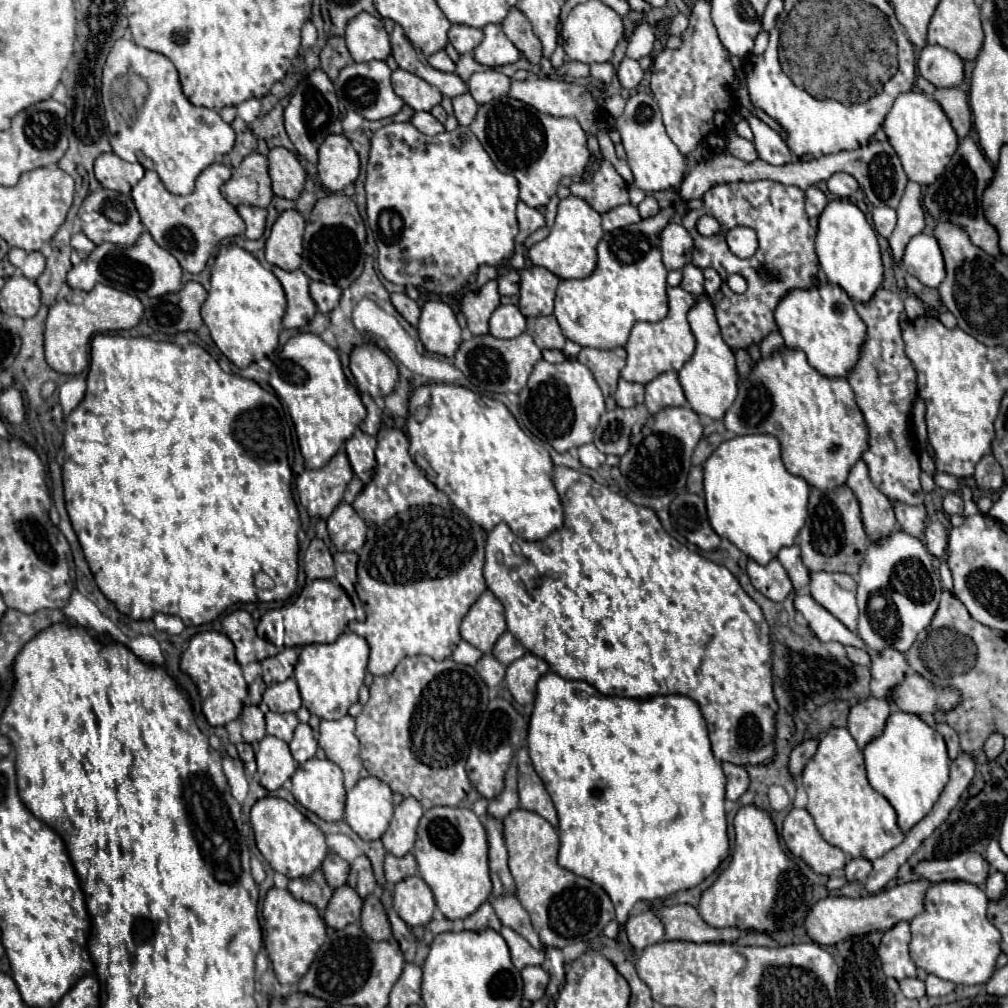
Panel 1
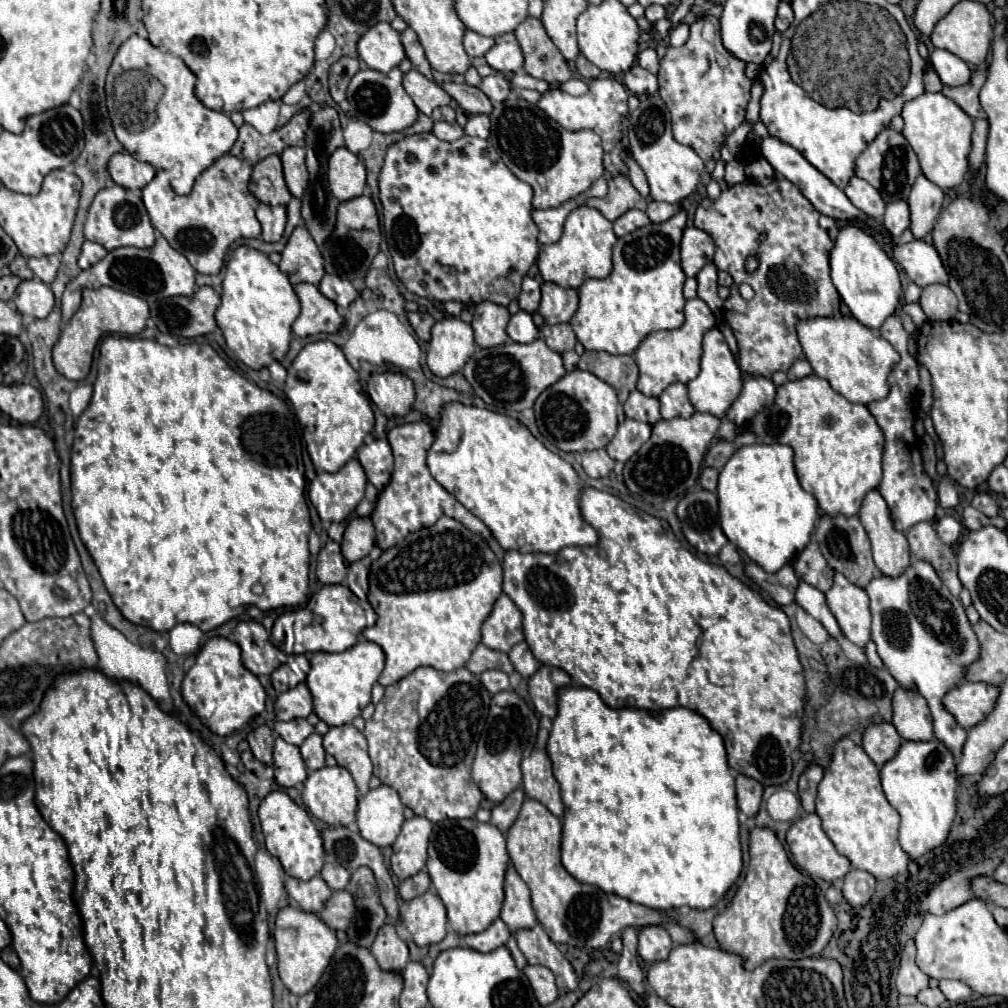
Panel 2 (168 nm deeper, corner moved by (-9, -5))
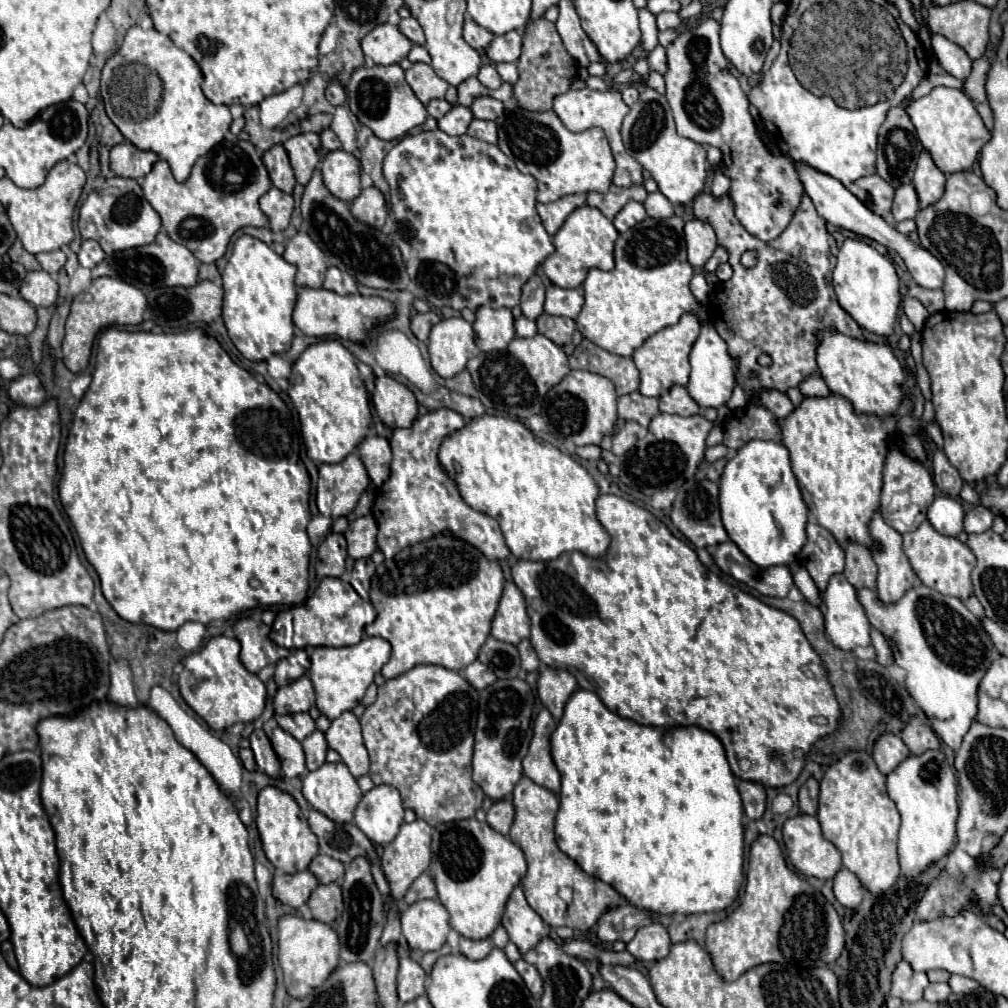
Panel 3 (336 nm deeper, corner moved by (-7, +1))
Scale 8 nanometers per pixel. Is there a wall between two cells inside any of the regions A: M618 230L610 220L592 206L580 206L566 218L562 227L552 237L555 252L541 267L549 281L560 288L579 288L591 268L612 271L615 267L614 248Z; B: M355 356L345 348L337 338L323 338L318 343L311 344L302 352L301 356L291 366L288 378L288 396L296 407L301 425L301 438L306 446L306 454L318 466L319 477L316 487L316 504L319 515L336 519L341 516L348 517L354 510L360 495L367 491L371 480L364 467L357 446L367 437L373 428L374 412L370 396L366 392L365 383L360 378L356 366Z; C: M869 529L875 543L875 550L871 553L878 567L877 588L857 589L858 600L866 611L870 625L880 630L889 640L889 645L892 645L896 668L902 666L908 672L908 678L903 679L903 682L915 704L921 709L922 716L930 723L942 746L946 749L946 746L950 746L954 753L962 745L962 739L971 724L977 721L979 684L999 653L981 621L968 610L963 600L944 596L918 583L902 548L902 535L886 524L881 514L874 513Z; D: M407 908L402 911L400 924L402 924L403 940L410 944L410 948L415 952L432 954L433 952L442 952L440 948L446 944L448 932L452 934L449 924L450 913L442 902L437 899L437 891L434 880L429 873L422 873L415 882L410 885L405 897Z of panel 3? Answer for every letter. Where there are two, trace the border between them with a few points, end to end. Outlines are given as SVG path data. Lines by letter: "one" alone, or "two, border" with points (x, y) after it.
A: one
B: two, border (356, 451), (351, 452), (336, 463), (320, 463), (317, 465)
C: two, border (918, 583), (891, 604), (885, 604), (878, 597), (875, 590)
D: two, border (436, 899), (418, 900), (407, 906)

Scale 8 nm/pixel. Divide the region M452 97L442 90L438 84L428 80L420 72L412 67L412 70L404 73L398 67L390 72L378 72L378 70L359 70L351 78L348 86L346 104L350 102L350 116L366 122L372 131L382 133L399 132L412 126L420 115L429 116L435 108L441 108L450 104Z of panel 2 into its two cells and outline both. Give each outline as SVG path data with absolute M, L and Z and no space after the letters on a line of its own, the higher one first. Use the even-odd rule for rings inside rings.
M398 67L392 68L390 72L378 72L378 70L359 70L351 78L348 86L346 104L350 102L350 116L366 122L372 131L382 133L399 132L412 126L420 116L416 104L410 95L402 87L403 72Z
M413 67L407 74L404 73L402 87L416 104L420 115L430 117L435 108L447 106L452 100L452 97L442 90L438 84L425 78Z

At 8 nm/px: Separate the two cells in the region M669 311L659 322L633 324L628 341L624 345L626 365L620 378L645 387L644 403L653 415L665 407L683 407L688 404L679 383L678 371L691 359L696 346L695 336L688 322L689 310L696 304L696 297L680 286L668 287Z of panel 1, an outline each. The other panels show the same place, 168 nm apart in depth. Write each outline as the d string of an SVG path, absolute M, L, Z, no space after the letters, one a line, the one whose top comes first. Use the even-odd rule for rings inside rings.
M680 286L668 287L669 311L659 322L637 322L633 324L628 341L624 345L626 365L620 378L632 383L646 385L657 376L669 371L678 372L691 359L696 346L695 336L688 322L689 310L696 304L696 297Z
M676 371L663 373L644 387L644 403L650 415L665 407L683 407L688 404Z

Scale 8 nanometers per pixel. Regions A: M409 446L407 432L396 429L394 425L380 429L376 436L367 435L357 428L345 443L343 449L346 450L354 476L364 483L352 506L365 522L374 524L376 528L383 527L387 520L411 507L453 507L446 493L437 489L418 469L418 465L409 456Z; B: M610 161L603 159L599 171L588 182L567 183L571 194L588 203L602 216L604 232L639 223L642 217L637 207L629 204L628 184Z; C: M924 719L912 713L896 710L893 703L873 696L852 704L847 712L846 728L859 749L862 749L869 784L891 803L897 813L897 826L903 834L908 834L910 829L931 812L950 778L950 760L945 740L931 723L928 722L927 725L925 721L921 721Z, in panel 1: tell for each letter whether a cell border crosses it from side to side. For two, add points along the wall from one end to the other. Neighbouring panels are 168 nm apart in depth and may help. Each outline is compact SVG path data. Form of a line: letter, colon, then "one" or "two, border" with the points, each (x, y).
A: two, border (376, 436), (375, 466), (372, 476), (364, 484)
B: two, border (628, 204), (614, 206), (602, 216)
C: two, border (893, 708), (886, 719), (883, 730), (863, 749)

